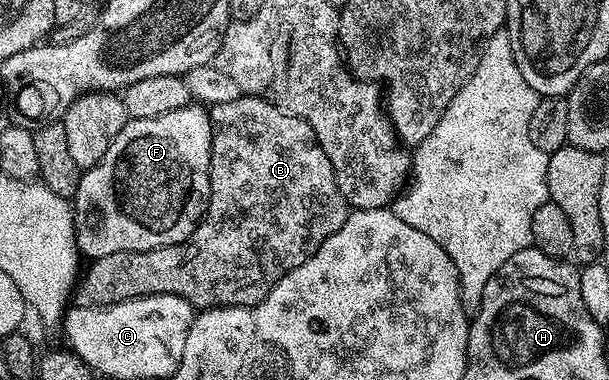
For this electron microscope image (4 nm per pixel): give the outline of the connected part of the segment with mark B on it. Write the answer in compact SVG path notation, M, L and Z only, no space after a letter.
M243 96L236 100L230 100L228 104L216 104L208 110L214 135L212 136L212 148L210 149L210 199L206 202L206 212L202 216L197 228L192 232L189 242L180 246L161 246L151 250L137 250L131 254L124 252L112 252L112 256L93 259L89 263L90 271L83 273L76 283L72 298L79 306L111 306L127 302L133 298L143 298L153 294L175 294L199 311L215 310L218 306L257 306L265 300L268 292L284 275L292 268L304 264L306 258L310 258L318 251L320 244L332 236L344 224L348 213L348 207L340 188L336 184L336 176L324 148L316 140L316 132L303 120L294 114L285 114L277 106L264 98L251 98Z

